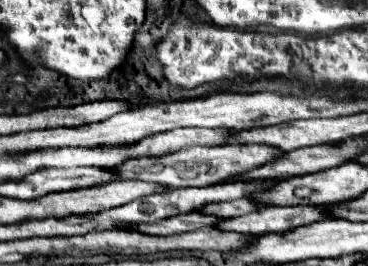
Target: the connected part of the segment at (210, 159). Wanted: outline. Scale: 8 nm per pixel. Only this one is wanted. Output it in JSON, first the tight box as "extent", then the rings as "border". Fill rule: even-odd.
{"extent":[109,144,281,188],"border":[[[227,144],[227,146],[187,146],[171,154],[163,156],[139,156],[125,160],[109,170],[113,170],[121,180],[143,180],[143,182],[161,182],[171,188],[189,188],[189,186],[209,186],[223,180],[229,180],[237,174],[243,174],[247,170],[253,170],[257,166],[263,166],[265,162],[271,162],[273,158],[279,158],[281,150],[273,146],[261,146],[261,144]]]}

